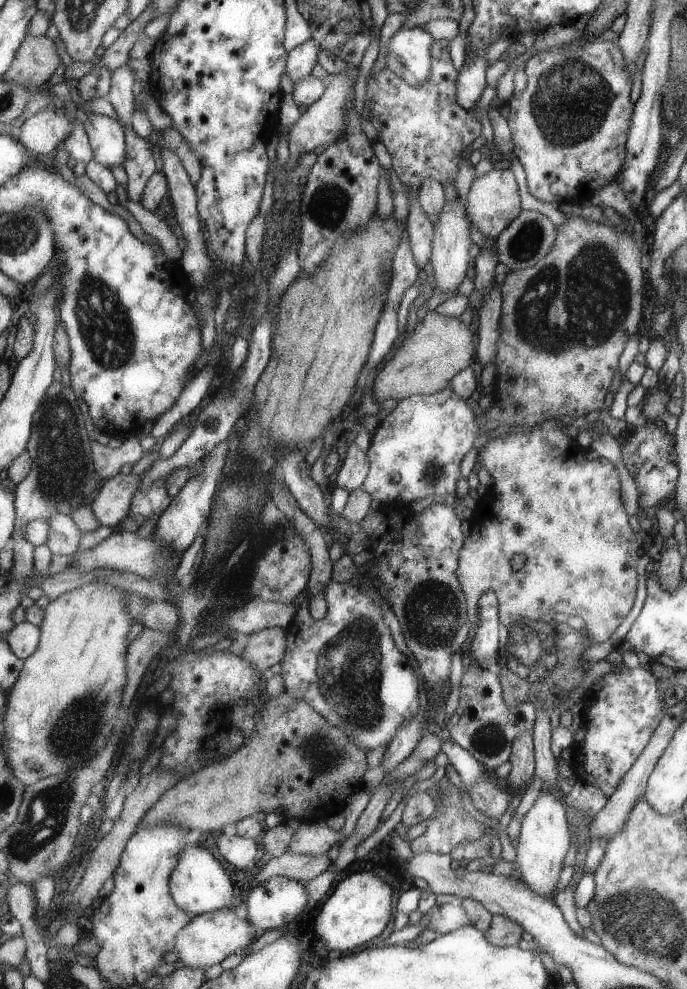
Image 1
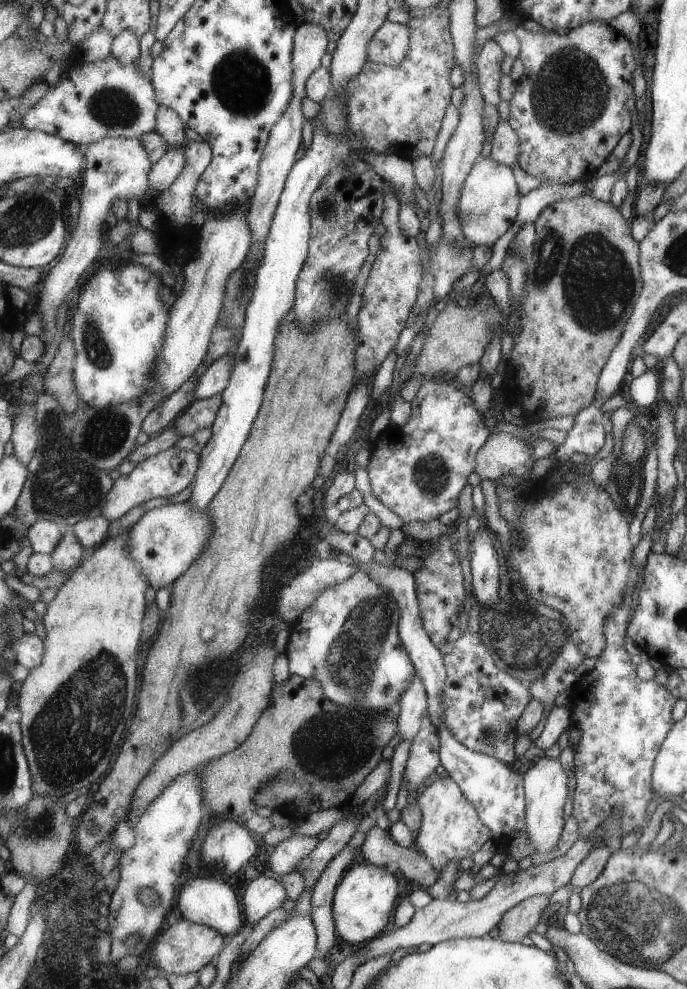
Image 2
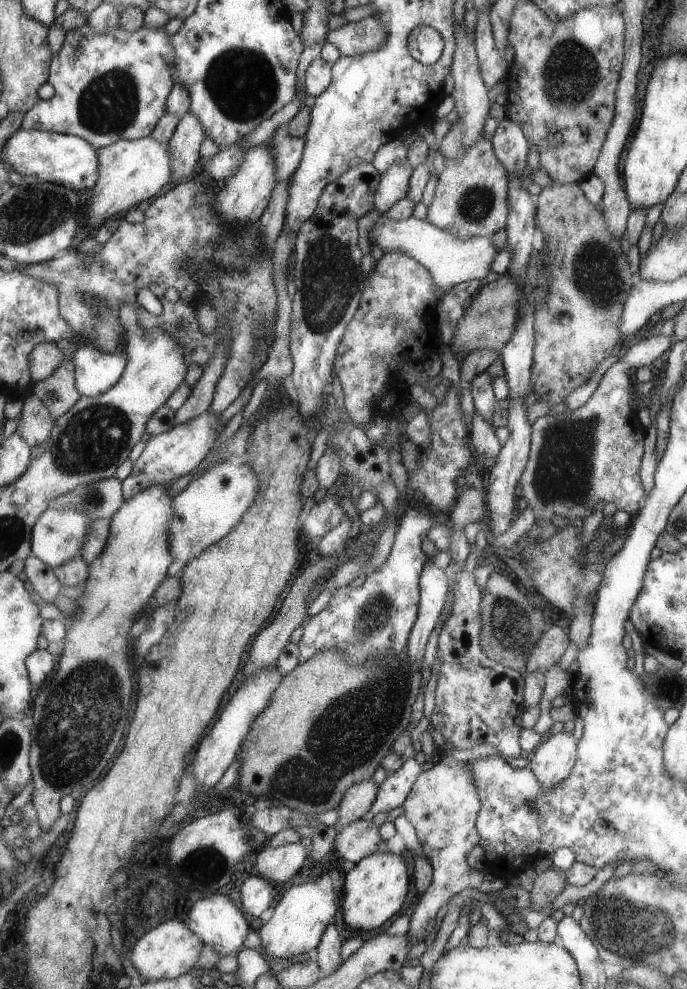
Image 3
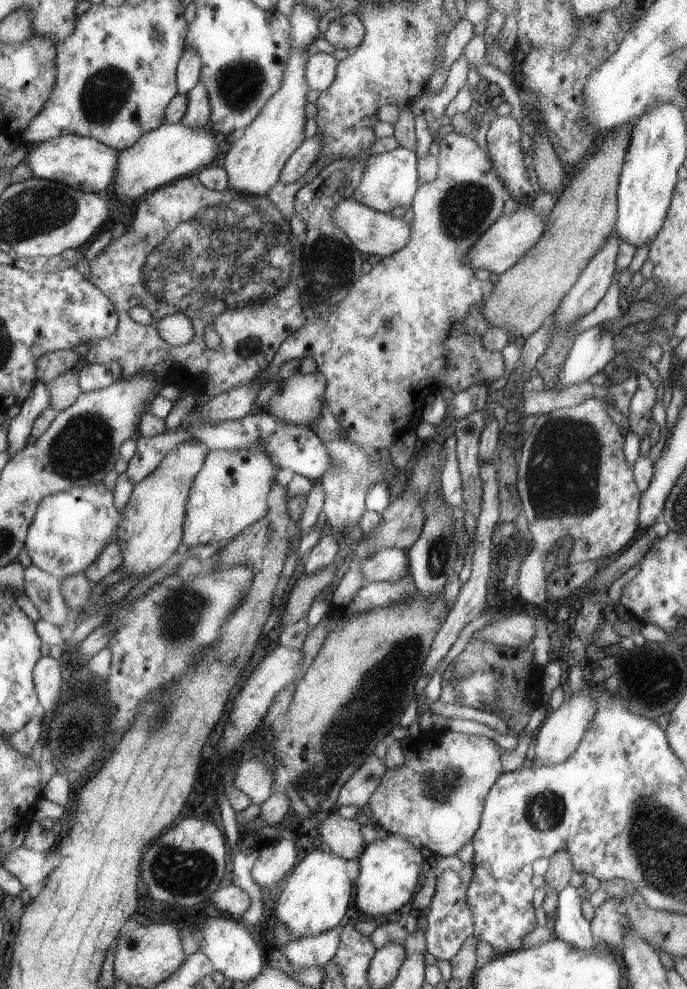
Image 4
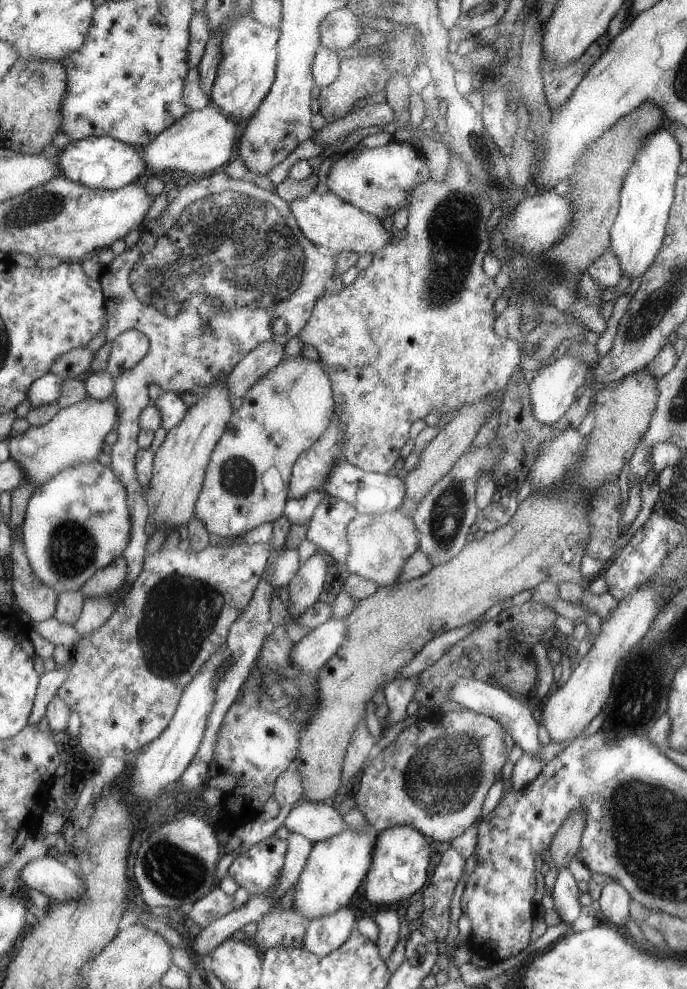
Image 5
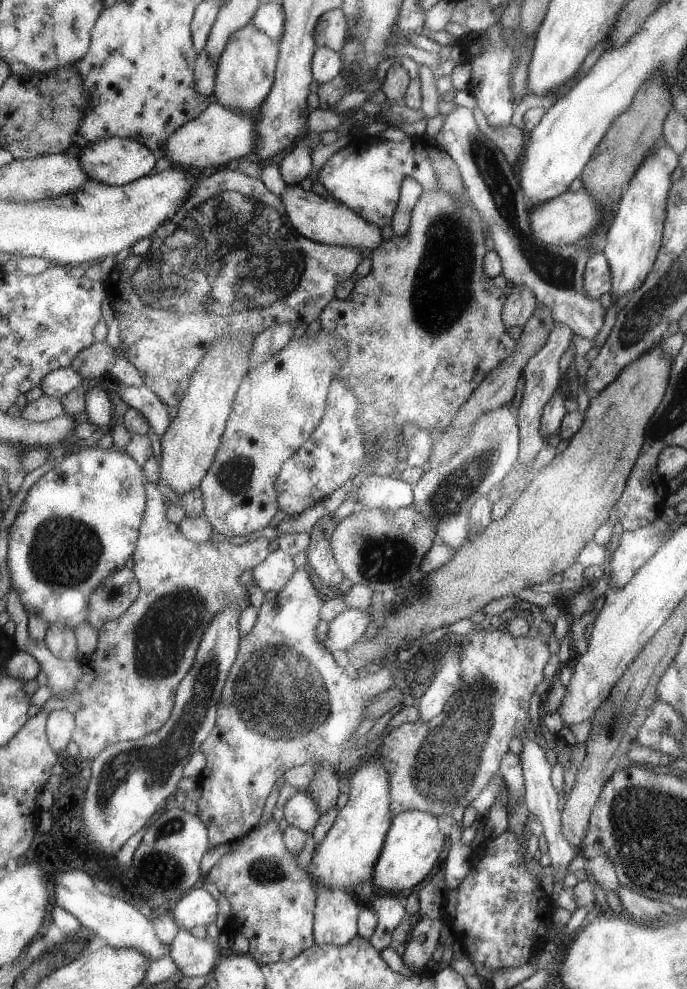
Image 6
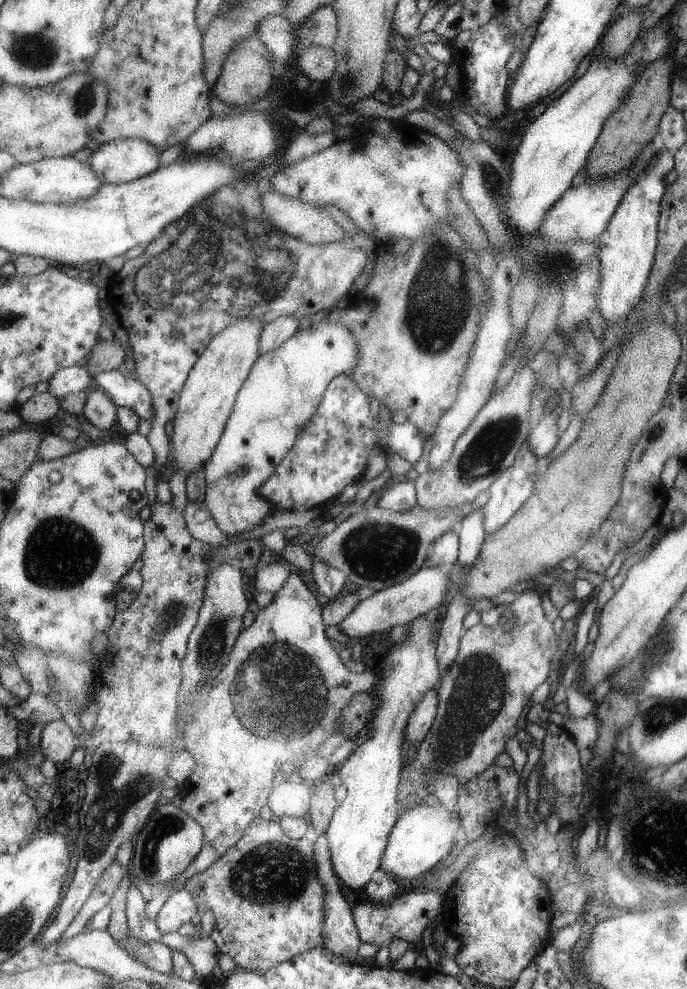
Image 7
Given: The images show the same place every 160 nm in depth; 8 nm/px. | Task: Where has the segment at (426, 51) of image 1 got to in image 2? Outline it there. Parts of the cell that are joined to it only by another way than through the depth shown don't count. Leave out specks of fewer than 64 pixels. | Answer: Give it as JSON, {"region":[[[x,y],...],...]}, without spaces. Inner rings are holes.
{"region":[[[387,20],[368,44],[370,60],[398,67],[410,52],[410,38],[409,25]]]}

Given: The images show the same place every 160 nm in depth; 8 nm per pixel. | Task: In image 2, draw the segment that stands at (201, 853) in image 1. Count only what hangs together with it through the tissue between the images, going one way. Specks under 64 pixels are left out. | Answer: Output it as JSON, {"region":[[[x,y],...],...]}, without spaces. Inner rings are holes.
{"region":[[[197,875],[197,878],[189,878],[185,884],[181,882],[181,894],[179,894],[179,908],[181,908],[182,918],[196,923],[206,924],[216,928],[225,936],[235,935],[243,928],[241,920],[241,904],[237,898],[237,892],[227,881],[218,878]]]}

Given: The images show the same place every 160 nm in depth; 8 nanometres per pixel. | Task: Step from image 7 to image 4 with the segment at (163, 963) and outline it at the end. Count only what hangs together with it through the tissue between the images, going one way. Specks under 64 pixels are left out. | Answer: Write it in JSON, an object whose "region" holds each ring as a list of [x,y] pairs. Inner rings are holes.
{"region":[[[23,845],[13,849],[6,858],[1,860],[11,874],[17,876],[23,886],[40,884],[50,878],[54,863],[50,862],[47,853],[29,850]]]}

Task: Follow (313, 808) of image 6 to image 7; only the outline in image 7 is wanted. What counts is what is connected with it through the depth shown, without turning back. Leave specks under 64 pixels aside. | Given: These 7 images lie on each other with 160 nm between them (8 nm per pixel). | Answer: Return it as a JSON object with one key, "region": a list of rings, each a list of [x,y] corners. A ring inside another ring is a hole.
{"region":[[[283,782],[273,788],[268,807],[279,817],[303,817],[310,813],[313,795],[308,784]]]}

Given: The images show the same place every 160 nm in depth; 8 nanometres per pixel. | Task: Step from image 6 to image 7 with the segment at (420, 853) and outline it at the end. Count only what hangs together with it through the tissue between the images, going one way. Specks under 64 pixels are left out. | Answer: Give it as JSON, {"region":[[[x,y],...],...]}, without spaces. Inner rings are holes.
{"region":[[[436,803],[432,806],[421,804],[401,813],[398,824],[391,832],[382,868],[393,872],[399,880],[405,879],[409,882],[419,879],[429,868],[433,869],[433,864],[437,864],[445,854],[449,854],[453,846],[453,832],[459,824],[447,812],[443,805]]]}

